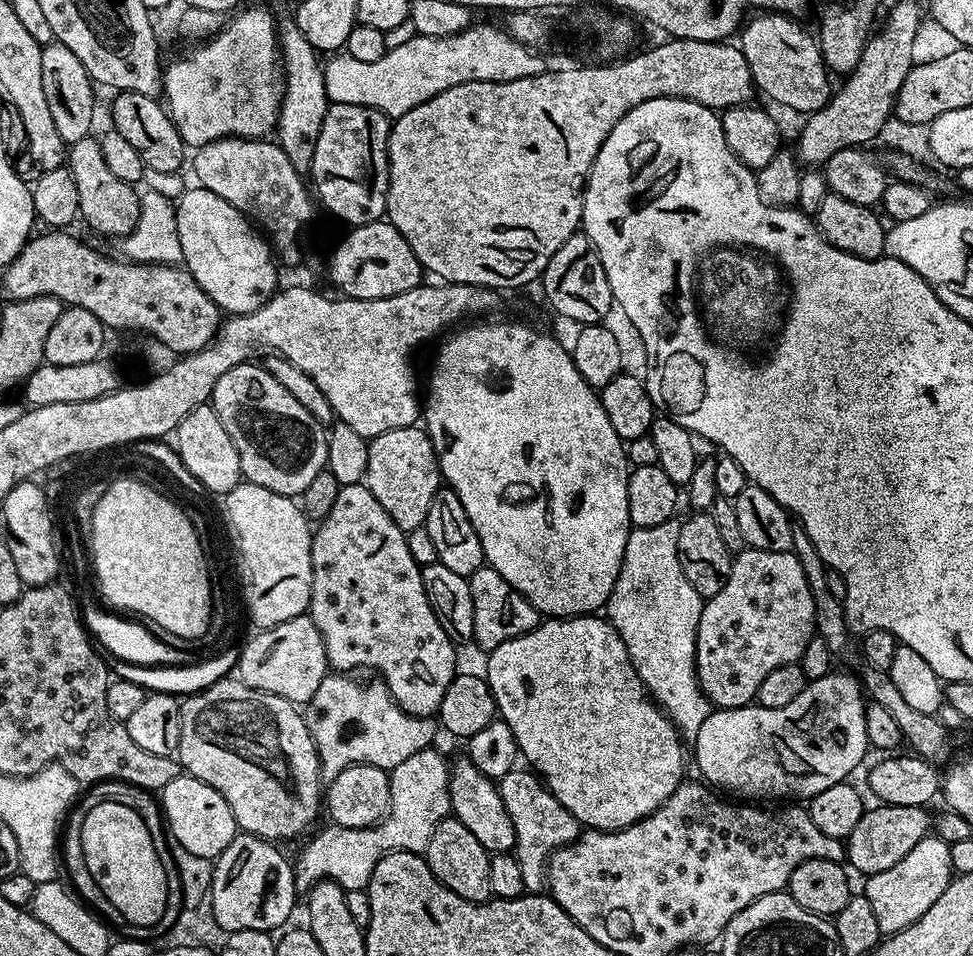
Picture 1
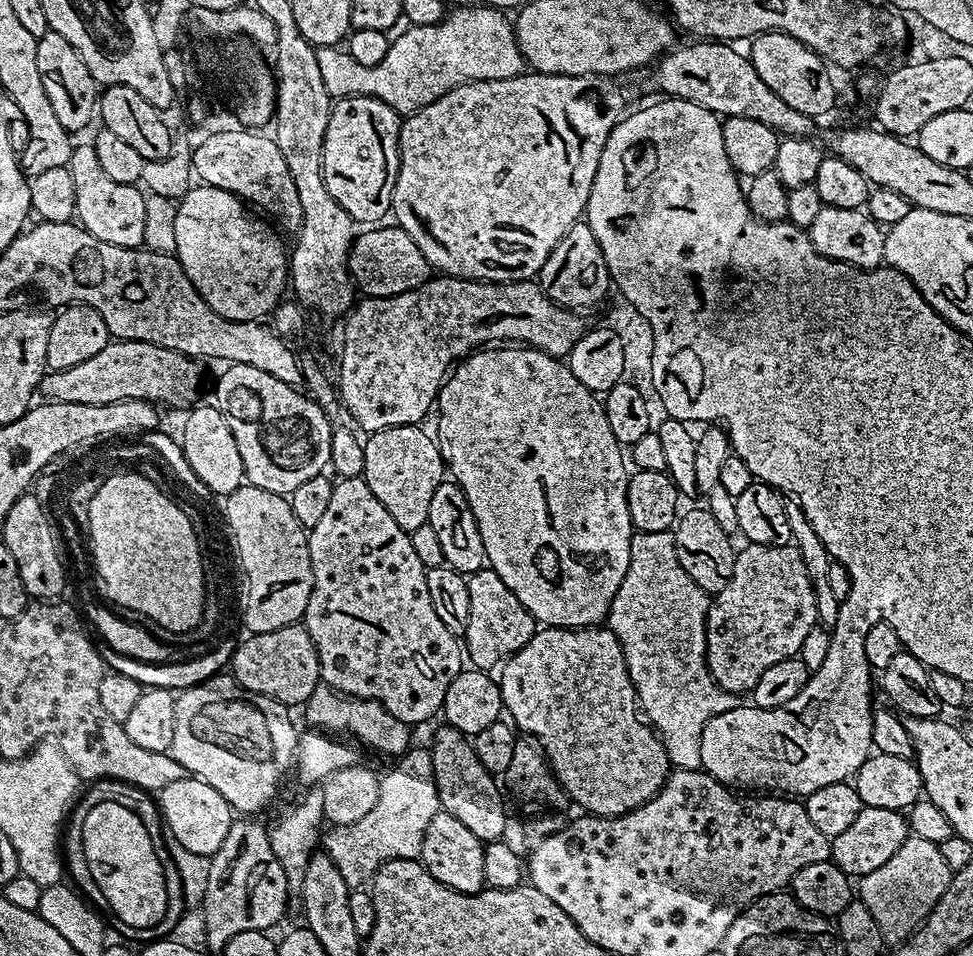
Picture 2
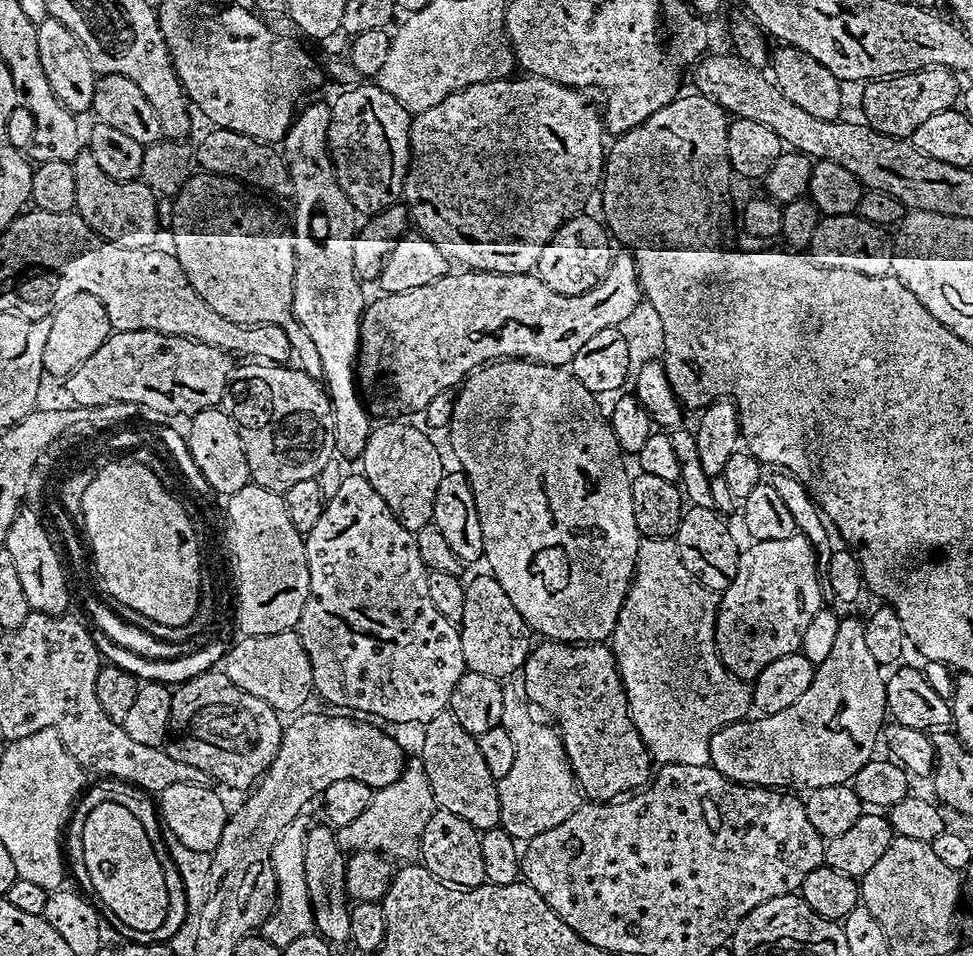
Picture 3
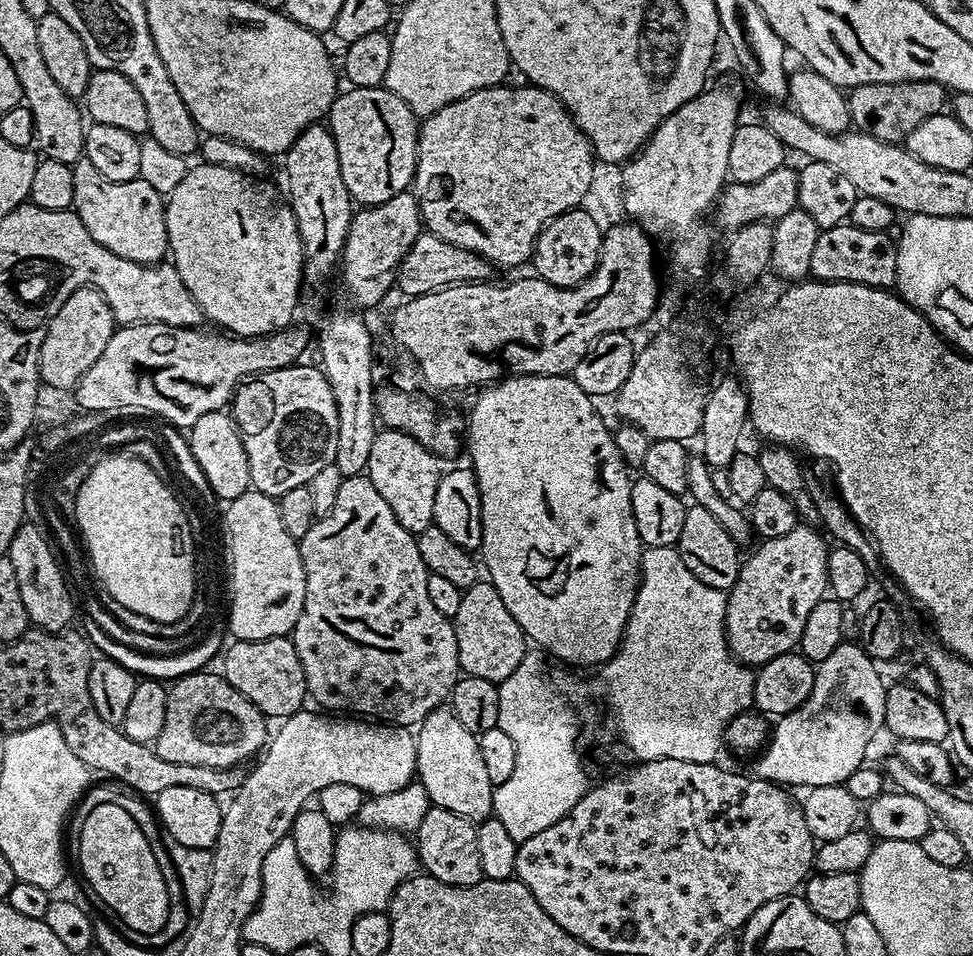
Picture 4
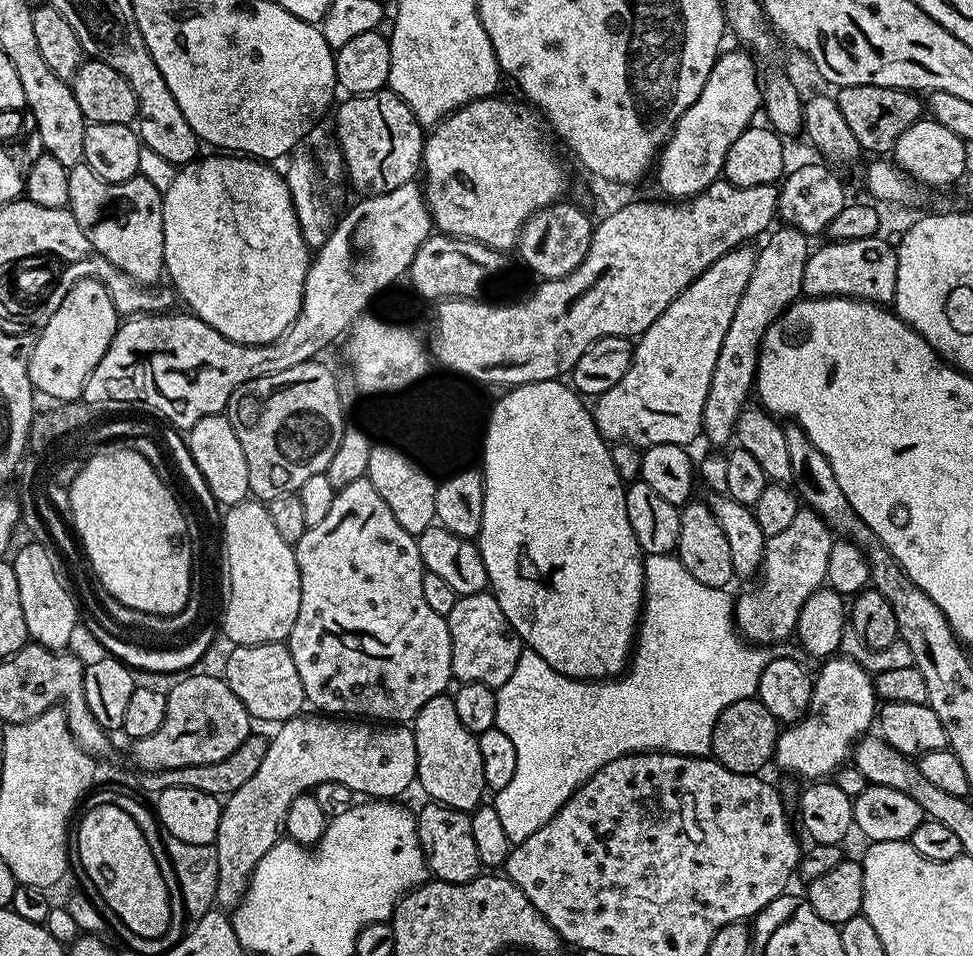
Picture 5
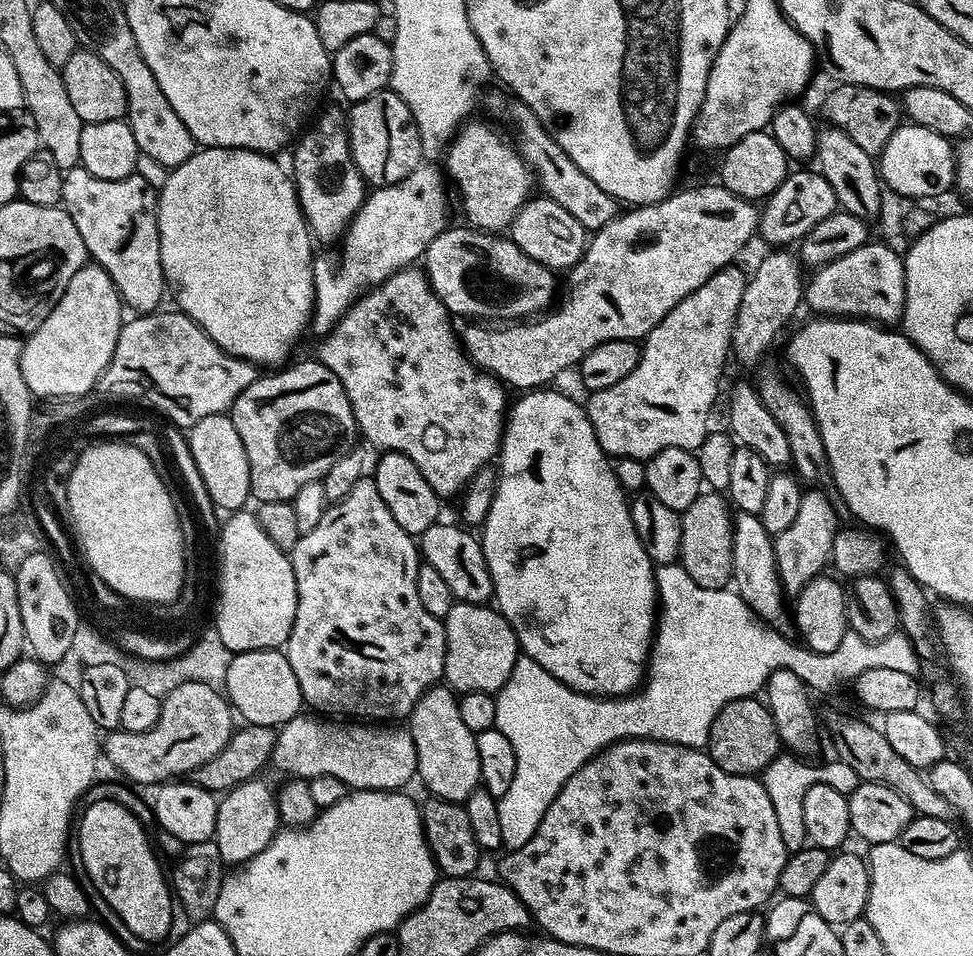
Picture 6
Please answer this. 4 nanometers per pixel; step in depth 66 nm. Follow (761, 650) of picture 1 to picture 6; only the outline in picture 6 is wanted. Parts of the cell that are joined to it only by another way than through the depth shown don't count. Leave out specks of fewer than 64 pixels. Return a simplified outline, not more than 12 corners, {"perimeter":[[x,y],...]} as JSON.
{"perimeter":[[804,492],[774,540],[784,591],[821,575],[838,531],[827,498]]}

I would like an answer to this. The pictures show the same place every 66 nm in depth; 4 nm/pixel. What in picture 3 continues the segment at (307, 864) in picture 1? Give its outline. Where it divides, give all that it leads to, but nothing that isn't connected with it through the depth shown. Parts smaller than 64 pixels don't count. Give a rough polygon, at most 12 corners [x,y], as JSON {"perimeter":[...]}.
{"perimeter":[[412,758],[350,826],[345,854],[420,860],[433,811],[424,763]]}

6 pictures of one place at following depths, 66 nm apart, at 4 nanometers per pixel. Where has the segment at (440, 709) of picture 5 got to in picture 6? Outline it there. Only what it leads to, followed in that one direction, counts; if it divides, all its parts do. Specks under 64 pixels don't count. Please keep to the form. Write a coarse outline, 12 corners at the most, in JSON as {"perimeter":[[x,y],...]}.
{"perimeter":[[429,688],[407,717],[418,780],[463,802],[481,787],[457,693]]}

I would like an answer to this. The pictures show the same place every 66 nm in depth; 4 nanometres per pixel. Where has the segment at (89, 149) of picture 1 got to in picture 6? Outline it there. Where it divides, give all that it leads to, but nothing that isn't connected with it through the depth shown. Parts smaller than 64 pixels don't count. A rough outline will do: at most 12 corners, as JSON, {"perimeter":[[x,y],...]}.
{"perimeter":[[64,173],[60,204],[136,314],[166,293],[157,189]]}

